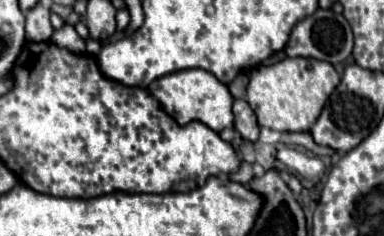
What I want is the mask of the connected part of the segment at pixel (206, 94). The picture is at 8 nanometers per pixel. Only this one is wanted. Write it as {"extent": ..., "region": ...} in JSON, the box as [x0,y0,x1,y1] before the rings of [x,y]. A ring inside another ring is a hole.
{"extent":[147,69,233,133],"region":[[[183,69],[177,73],[169,73],[169,75],[153,81],[147,89],[159,99],[161,107],[169,115],[173,115],[177,119],[177,123],[181,123],[181,125],[185,125],[189,121],[201,121],[217,133],[225,127],[233,125],[231,93],[225,83],[217,81],[217,77],[213,77],[213,73],[205,73],[205,69]]]}

